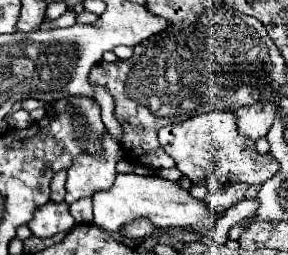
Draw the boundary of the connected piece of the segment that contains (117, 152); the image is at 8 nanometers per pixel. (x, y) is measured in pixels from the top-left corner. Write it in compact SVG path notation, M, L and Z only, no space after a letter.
M103 130L99 142L103 146L103 156L83 152L73 158L67 178L67 204L73 204L79 198L89 198L89 192L93 192L93 188L109 188L113 182L113 176L117 172L115 164L119 158L123 158L121 146L111 138L107 130Z

